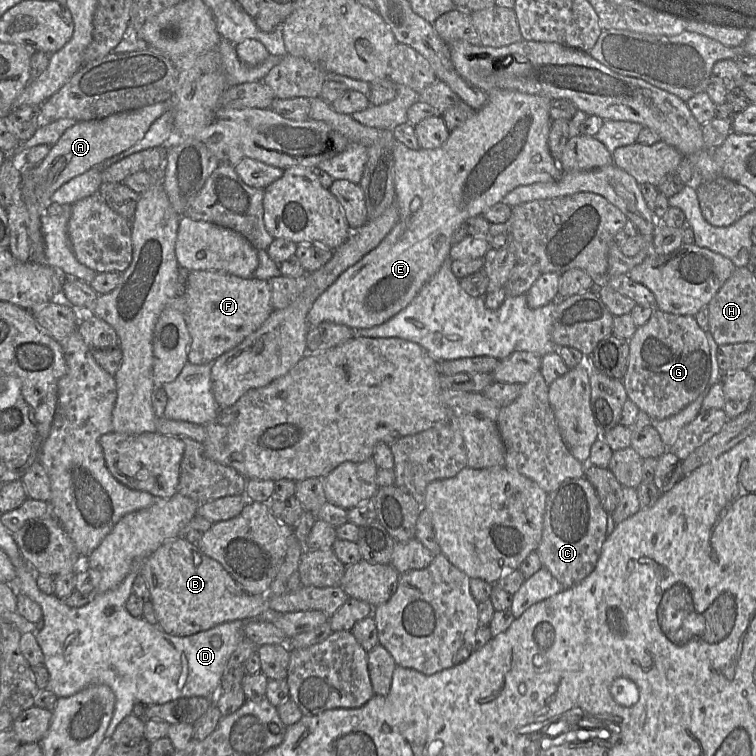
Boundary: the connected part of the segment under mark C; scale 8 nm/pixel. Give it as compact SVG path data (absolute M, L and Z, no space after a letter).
M585 477L565 480L548 493L537 552L542 565L564 589L579 584L593 572L607 536L607 512Z

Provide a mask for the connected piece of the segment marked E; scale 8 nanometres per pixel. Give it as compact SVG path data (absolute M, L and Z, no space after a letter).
M498 89L485 93L488 94L485 105L452 130L441 147L416 150L405 147L389 129L365 126L354 120L351 114L335 111L330 103L320 97L310 99L309 118L326 122L350 141L362 143L367 147L376 141L392 142L395 161L395 204L399 210L399 220L376 248L345 270L316 299L307 315L309 326L332 322L357 330L372 328L388 321L415 298L449 257L452 236L464 221L482 215L519 186L554 182L562 177L564 172L551 155L548 146L552 124L549 110L553 100L516 90Z

